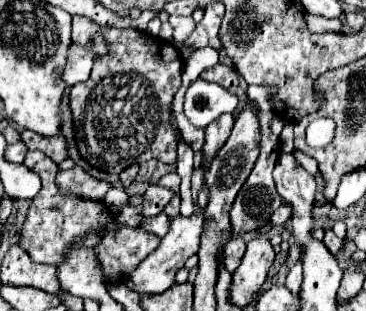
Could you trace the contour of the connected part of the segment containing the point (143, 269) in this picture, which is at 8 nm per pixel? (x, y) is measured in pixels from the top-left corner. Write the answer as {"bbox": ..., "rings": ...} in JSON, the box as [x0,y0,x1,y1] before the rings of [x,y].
{"bbox":[126,209,206,295],"rings":[[[198,209],[196,213],[192,213],[190,217],[182,217],[178,215],[176,219],[172,219],[172,225],[170,225],[170,231],[162,237],[158,249],[154,253],[150,253],[140,265],[138,269],[130,275],[130,279],[126,281],[126,285],[130,289],[134,289],[136,293],[144,293],[144,295],[154,295],[154,293],[162,293],[166,291],[172,283],[174,283],[174,277],[176,277],[176,271],[184,267],[186,259],[194,253],[198,253],[198,247],[200,247],[200,233],[204,231],[204,225],[206,225],[206,217],[204,217],[204,209]]]}

